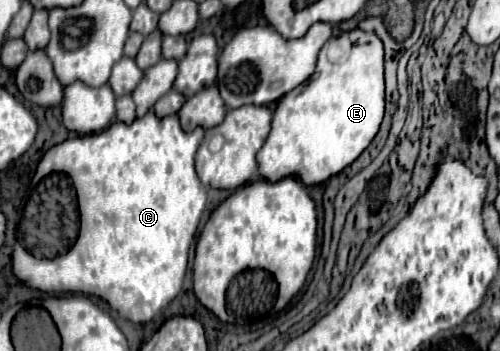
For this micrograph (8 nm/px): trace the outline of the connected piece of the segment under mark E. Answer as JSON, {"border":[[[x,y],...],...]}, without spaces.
{"border":[[[359,28],[343,32],[337,38],[325,42],[319,52],[317,68],[311,78],[291,92],[287,92],[273,114],[273,128],[257,154],[259,174],[267,180],[281,180],[287,176],[299,176],[305,186],[315,186],[351,166],[361,152],[375,138],[385,108],[385,82],[383,82],[383,44],[375,32],[363,32]]]}

